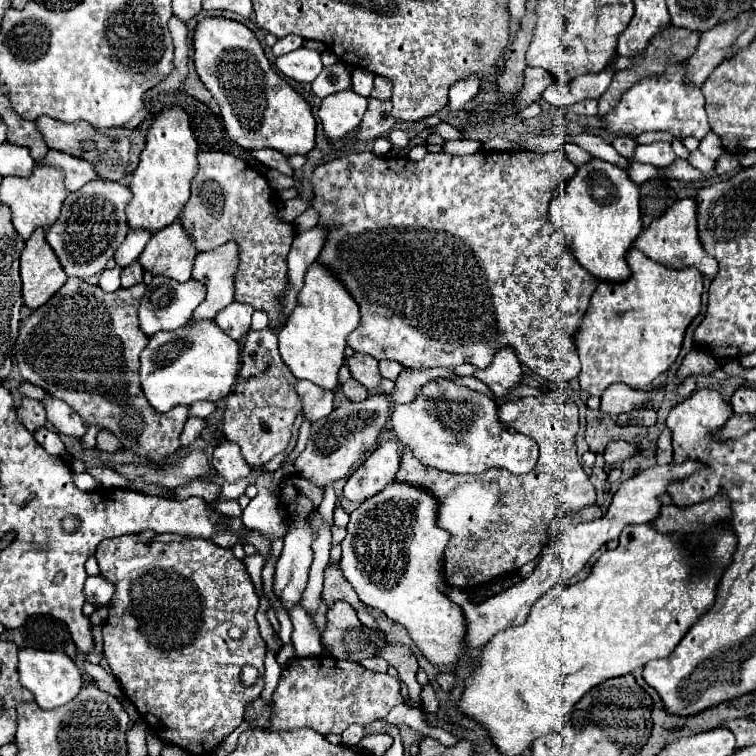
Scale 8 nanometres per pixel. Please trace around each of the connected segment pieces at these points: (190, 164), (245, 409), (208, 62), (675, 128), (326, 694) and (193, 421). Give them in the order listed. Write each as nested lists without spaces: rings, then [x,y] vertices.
[[[178,106],[162,110],[148,130],[140,162],[132,172],[130,180],[132,200],[126,204],[130,230],[148,230],[150,234],[154,234],[160,228],[166,228],[168,224],[178,220],[190,196],[190,180],[198,172],[196,154],[198,142],[192,134],[188,114]]]
[[[272,328],[250,330],[242,346],[238,382],[234,384],[224,410],[224,434],[242,448],[242,456],[250,468],[264,466],[270,458],[284,452],[294,436],[296,416],[302,402],[294,390],[294,376],[286,372],[286,364],[278,354],[278,334]]]
[[[204,18],[194,32],[194,64],[200,80],[218,100],[228,136],[248,150],[272,148],[284,156],[308,154],[316,144],[310,104],[282,80],[268,62],[256,34],[242,22]]]
[[[684,64],[666,66],[664,76],[660,78],[644,78],[638,84],[634,84],[618,102],[618,106],[604,116],[608,132],[624,132],[630,136],[638,136],[642,132],[650,130],[664,130],[674,134],[676,138],[694,136],[702,140],[710,132],[708,116],[704,110],[704,96],[700,88],[690,88],[684,82]]]
[[[312,656],[312,658],[294,658],[290,660],[280,676],[278,688],[274,690],[274,716],[270,720],[268,730],[284,730],[284,728],[314,728],[320,734],[342,734],[350,724],[368,724],[378,718],[384,718],[394,706],[402,704],[404,698],[400,694],[398,678],[390,674],[376,674],[362,668],[356,662],[346,662],[330,656]]]
[[[188,418],[188,422],[184,424],[184,432],[182,432],[182,446],[192,444],[206,426],[208,426],[208,420],[204,418]]]

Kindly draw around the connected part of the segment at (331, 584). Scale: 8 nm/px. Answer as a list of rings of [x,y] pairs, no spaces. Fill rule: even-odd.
[[[330,562],[330,564],[326,566],[326,570],[324,570],[324,592],[322,592],[322,596],[324,596],[326,606],[334,604],[336,600],[348,602],[348,604],[356,610],[360,622],[366,624],[366,628],[372,628],[376,634],[380,632],[380,626],[378,626],[376,618],[368,612],[368,606],[364,606],[364,604],[358,600],[358,594],[354,592],[354,588],[350,586],[350,582],[344,580],[340,562]]]

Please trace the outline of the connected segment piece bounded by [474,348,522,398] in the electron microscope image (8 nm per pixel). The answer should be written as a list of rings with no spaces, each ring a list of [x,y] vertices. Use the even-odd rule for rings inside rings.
[[[502,348],[486,370],[476,370],[474,378],[484,382],[496,398],[508,396],[522,382],[522,366],[510,348]]]

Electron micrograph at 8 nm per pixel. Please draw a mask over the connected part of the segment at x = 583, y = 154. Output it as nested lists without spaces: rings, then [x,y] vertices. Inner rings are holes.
[[[564,144],[564,148],[566,148],[568,158],[570,158],[576,166],[584,166],[584,164],[588,164],[588,160],[592,160],[592,158],[594,158],[594,154],[590,154],[590,152],[582,150],[582,148],[580,148],[580,146],[576,146],[576,144]]]

